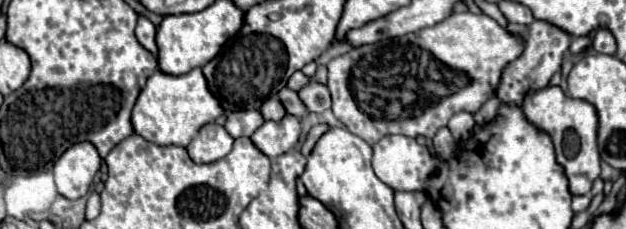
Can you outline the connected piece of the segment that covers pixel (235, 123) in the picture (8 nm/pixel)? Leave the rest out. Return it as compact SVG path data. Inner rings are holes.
M240 110L228 114L228 122L224 128L230 132L232 138L240 138L240 136L252 136L262 124L264 118L258 110Z

